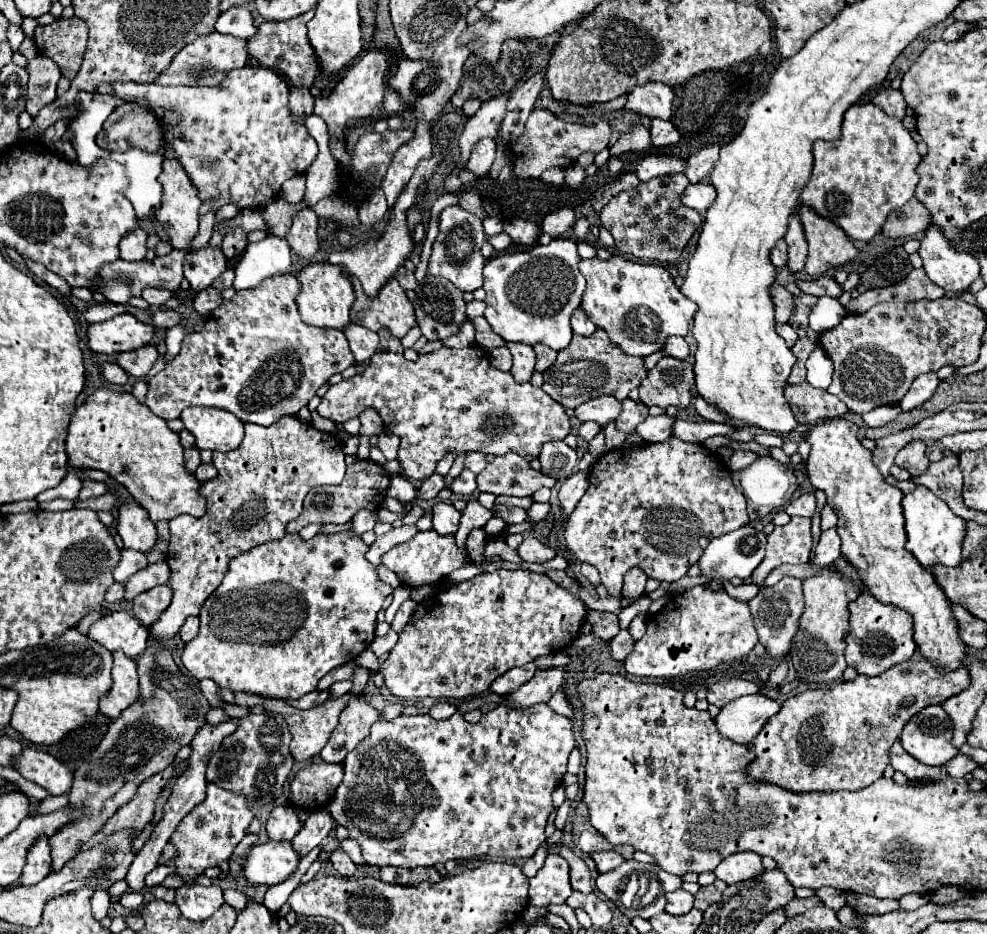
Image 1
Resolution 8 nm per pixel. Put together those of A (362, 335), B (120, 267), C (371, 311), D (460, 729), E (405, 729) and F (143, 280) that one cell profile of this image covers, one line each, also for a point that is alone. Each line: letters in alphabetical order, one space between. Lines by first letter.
A
B F
C
D E

